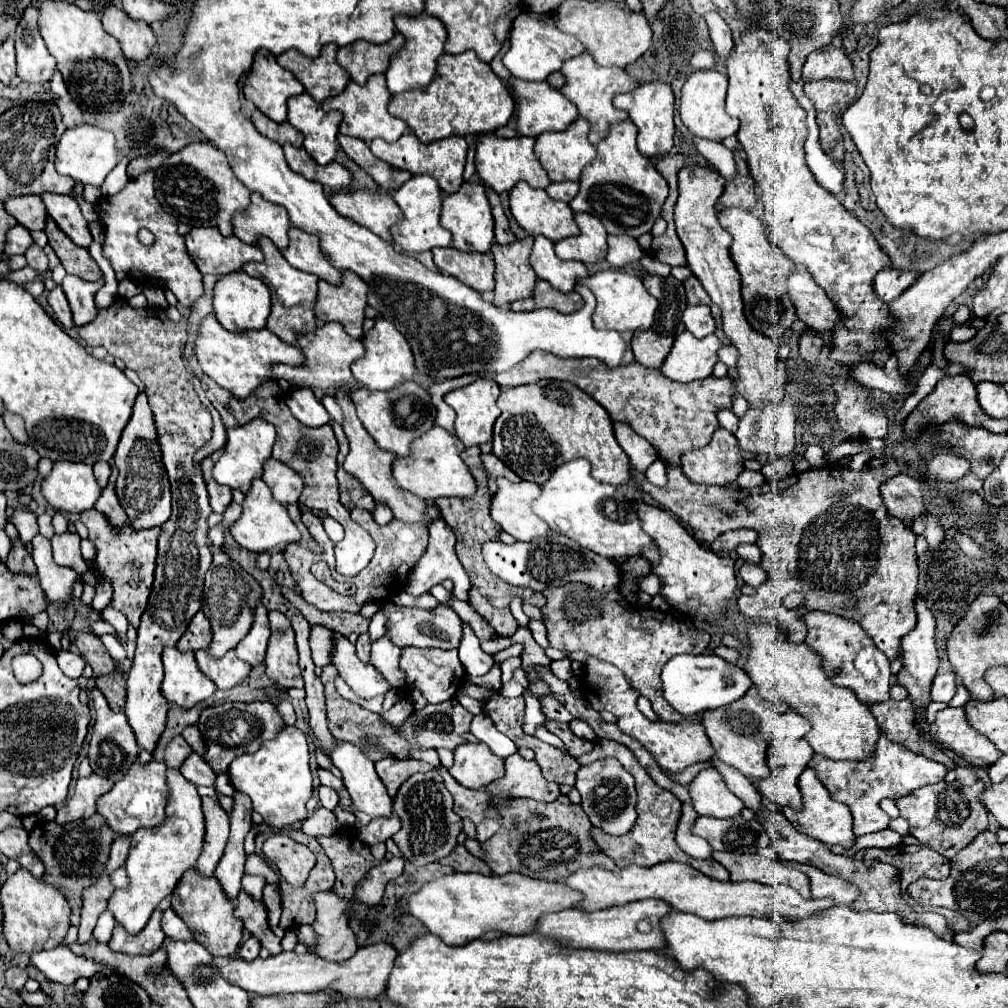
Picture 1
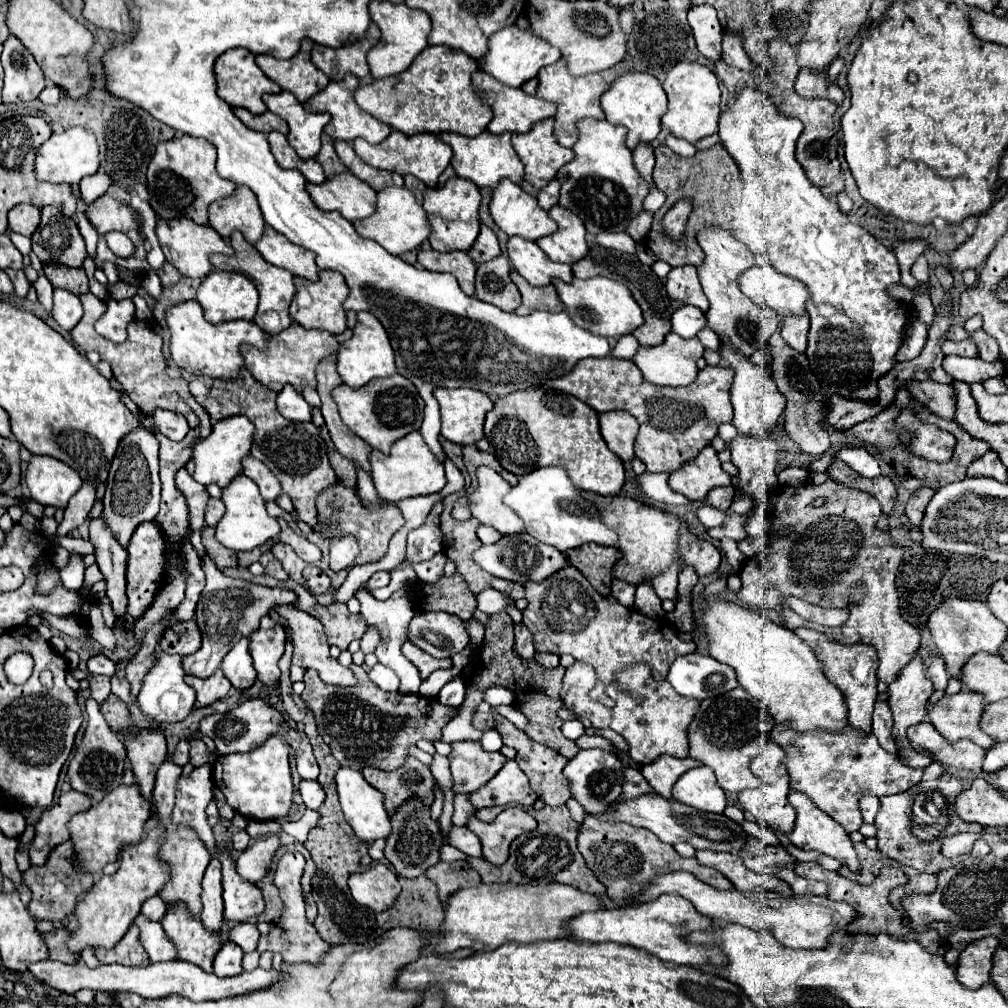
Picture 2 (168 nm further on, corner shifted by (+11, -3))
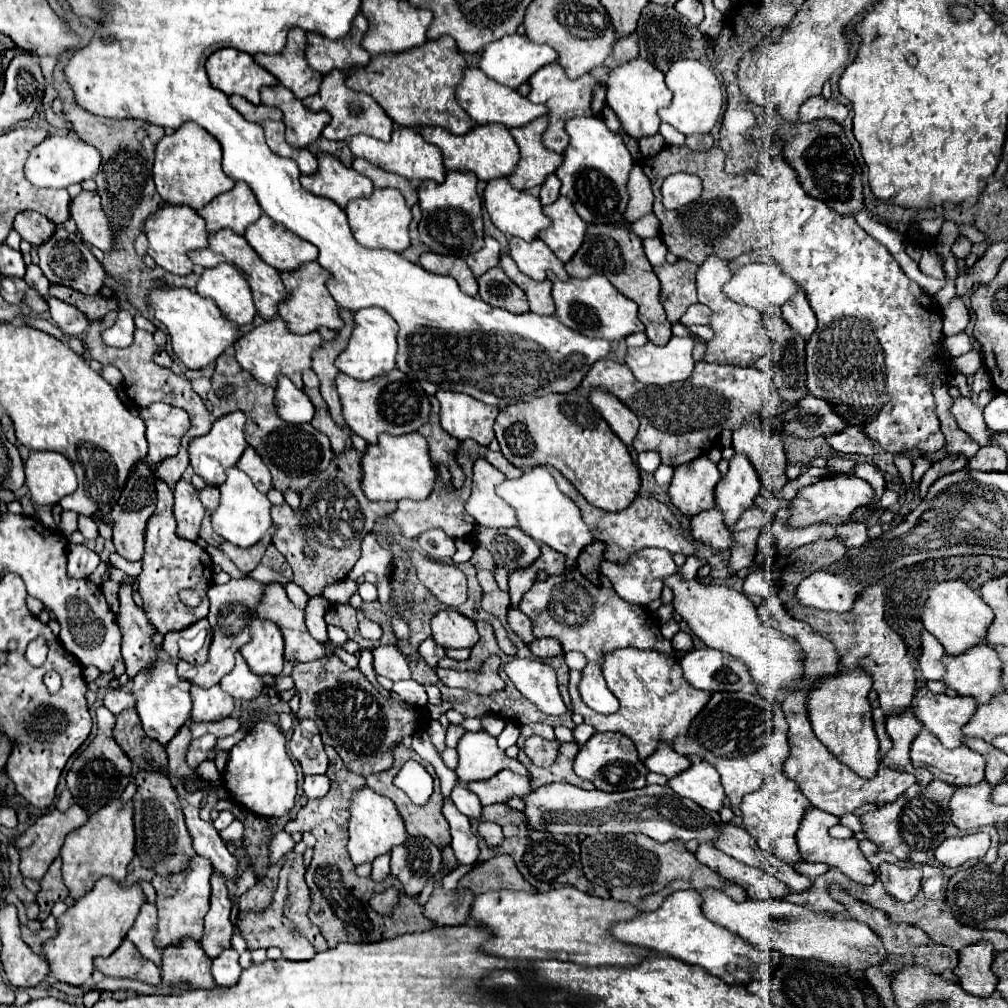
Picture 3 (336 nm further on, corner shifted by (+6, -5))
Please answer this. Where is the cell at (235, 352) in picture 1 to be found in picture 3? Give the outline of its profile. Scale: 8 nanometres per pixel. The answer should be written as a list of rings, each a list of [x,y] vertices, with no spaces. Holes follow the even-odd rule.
[[[161,288],[149,294],[149,304],[155,312],[155,318],[165,324],[167,334],[171,336],[175,356],[185,364],[189,370],[203,370],[213,360],[217,360],[227,348],[231,348],[241,332],[239,326],[229,322],[221,310],[215,306],[213,300],[201,298],[199,294],[187,288]]]

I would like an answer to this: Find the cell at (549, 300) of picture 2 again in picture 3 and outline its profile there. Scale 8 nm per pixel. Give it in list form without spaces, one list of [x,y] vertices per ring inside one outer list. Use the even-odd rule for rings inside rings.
[[[501,256],[501,262],[499,262],[499,266],[505,270],[505,274],[527,294],[531,312],[547,314],[547,316],[555,314],[555,302],[551,298],[551,282],[549,280],[535,282],[535,280],[527,278],[525,274],[521,274],[521,270],[517,270],[517,264],[509,256]]]

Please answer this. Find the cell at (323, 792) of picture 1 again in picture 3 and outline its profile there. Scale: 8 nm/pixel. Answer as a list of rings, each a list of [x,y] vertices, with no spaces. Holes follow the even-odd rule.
[[[305,776],[303,792],[309,800],[323,798],[329,792],[329,778],[327,776]]]

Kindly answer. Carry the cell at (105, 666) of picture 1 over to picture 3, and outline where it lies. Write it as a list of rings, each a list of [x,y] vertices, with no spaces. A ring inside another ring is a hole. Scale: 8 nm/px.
[[[107,688],[107,694],[103,698],[103,704],[113,712],[119,714],[123,710],[129,710],[135,706],[131,694],[127,694],[123,688]]]

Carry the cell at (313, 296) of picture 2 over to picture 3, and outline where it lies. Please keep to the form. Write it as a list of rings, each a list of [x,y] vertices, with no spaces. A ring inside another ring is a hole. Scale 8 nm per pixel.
[[[309,262],[301,266],[295,272],[281,274],[285,286],[289,288],[289,296],[279,304],[279,316],[289,324],[289,330],[297,334],[309,334],[319,328],[331,328],[331,330],[341,330],[343,320],[339,316],[339,306],[333,300],[333,296],[327,290],[327,282],[331,274],[319,266],[319,262]]]

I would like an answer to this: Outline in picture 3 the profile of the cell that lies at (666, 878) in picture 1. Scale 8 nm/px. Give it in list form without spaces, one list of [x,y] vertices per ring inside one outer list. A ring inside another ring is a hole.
[[[713,888],[699,890],[699,896],[703,898],[701,910],[705,918],[729,928],[731,932],[749,940],[757,948],[779,950],[783,956],[817,958],[821,962],[827,962],[837,968],[847,968],[851,972],[877,966],[885,958],[885,948],[881,944],[881,938],[877,938],[877,934],[869,926],[845,914],[831,914],[827,910],[815,912],[811,908],[797,906],[785,900],[735,902],[727,894]]]

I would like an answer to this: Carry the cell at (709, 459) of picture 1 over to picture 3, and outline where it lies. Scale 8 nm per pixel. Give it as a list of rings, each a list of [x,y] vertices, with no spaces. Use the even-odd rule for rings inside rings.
[[[705,454],[685,466],[675,468],[669,486],[671,502],[687,516],[695,516],[715,506],[715,486],[721,480],[717,464]]]

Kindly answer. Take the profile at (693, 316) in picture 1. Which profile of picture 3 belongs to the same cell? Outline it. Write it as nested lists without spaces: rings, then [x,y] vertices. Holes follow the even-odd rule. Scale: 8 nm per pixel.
[[[693,304],[687,308],[687,312],[681,316],[681,324],[693,326],[693,324],[709,324],[713,312],[703,304]]]

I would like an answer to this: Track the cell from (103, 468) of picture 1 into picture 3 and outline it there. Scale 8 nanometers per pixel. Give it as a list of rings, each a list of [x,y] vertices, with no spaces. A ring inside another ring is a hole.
[[[79,516],[79,532],[89,538],[89,540],[95,540],[99,536],[97,532],[97,524],[93,522],[93,518],[87,518],[87,516]]]

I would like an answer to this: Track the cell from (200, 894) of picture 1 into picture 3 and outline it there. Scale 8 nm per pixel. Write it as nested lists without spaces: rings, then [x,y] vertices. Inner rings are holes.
[[[193,938],[167,946],[163,952],[163,982],[189,982],[193,988],[215,988],[211,976],[211,958],[203,954],[201,944]]]

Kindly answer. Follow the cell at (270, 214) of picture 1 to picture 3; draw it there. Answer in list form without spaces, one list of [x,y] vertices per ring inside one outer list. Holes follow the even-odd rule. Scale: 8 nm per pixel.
[[[237,182],[233,190],[213,198],[213,202],[201,208],[199,216],[205,218],[209,234],[231,228],[243,236],[247,226],[261,218],[261,206],[251,188],[245,182]]]

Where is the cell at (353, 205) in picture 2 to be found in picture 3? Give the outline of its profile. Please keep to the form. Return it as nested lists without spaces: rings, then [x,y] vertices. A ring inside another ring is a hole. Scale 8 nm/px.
[[[317,154],[317,160],[319,170],[313,176],[301,176],[303,188],[315,196],[329,198],[345,208],[351,200],[367,198],[373,192],[373,182],[367,176],[343,166],[337,158],[329,154]]]

